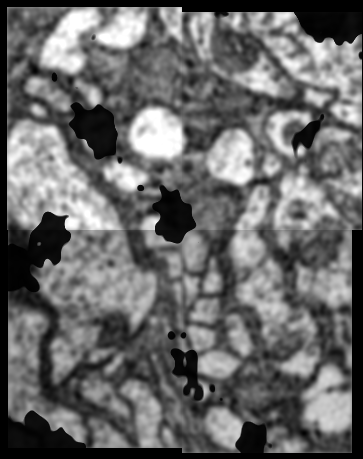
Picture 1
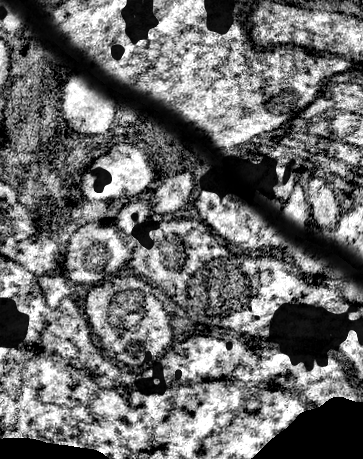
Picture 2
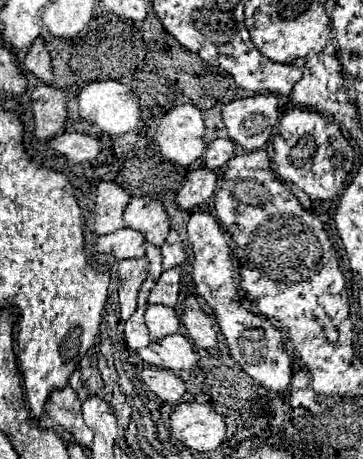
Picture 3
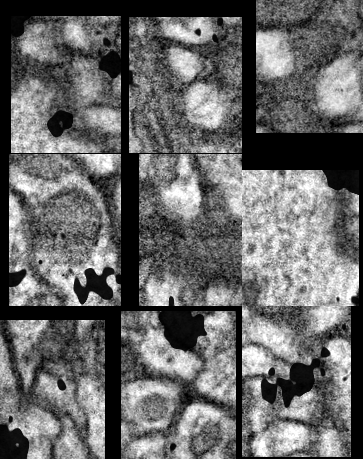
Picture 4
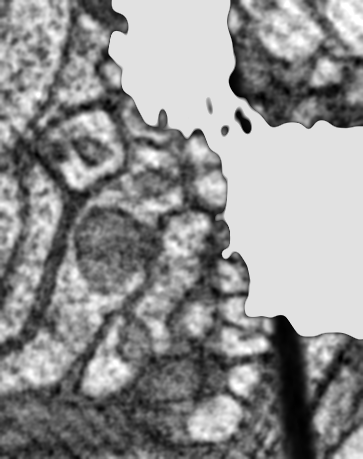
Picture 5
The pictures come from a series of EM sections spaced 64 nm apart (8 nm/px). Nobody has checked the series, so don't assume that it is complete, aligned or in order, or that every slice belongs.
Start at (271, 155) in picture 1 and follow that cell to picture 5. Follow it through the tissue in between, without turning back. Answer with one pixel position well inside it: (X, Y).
(203, 153)

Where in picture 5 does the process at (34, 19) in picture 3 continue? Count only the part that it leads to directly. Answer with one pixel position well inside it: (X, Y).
(348, 10)

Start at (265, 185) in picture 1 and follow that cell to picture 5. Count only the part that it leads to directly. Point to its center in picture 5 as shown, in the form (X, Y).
(220, 188)

